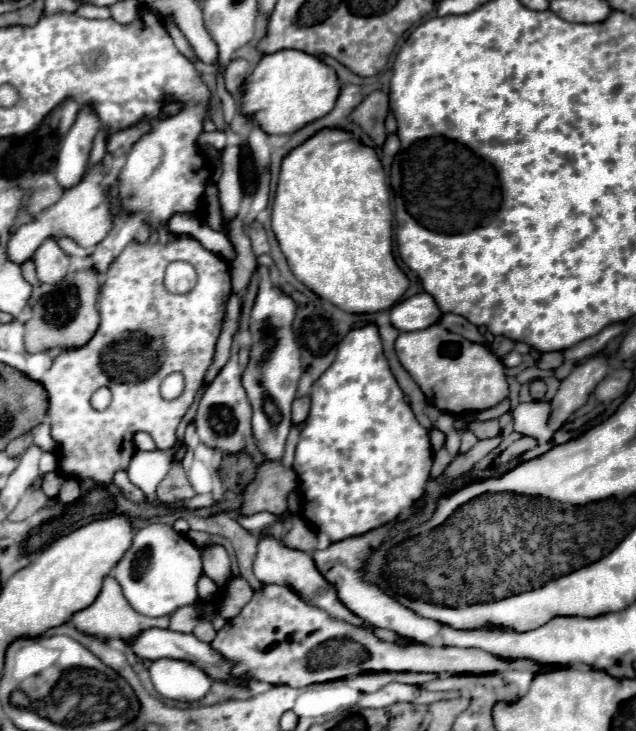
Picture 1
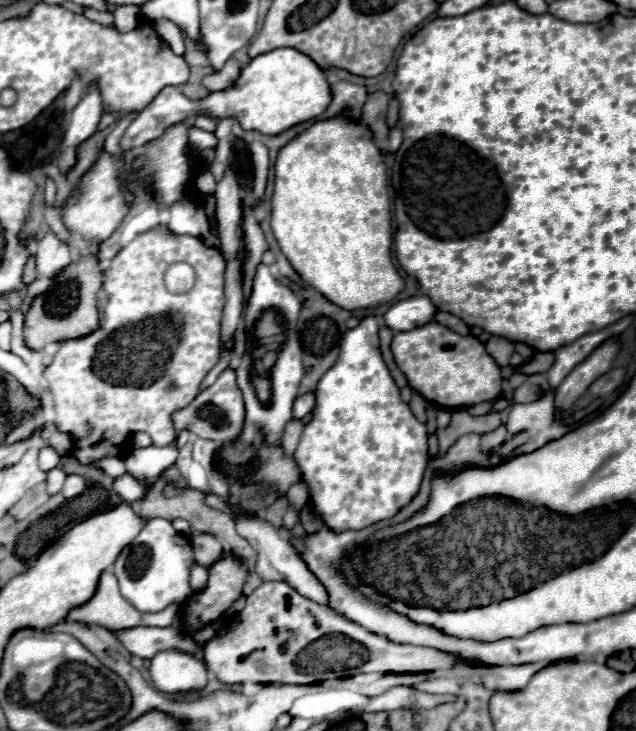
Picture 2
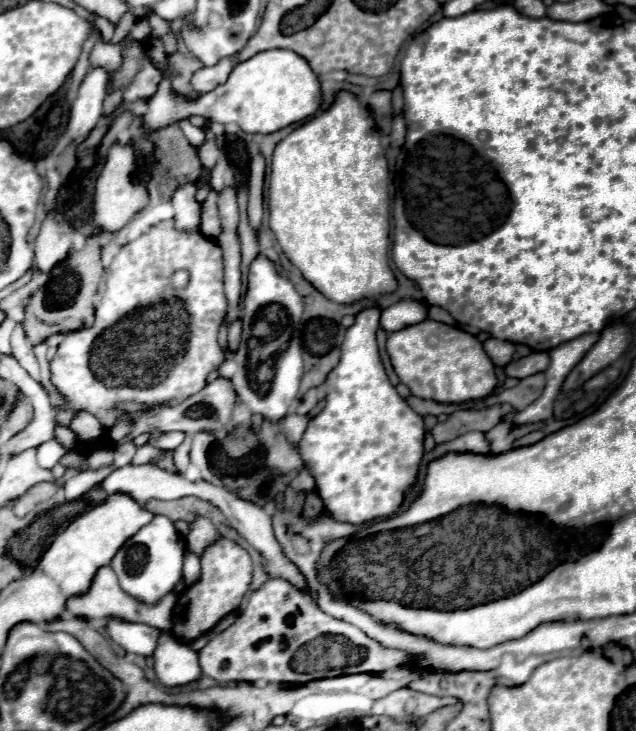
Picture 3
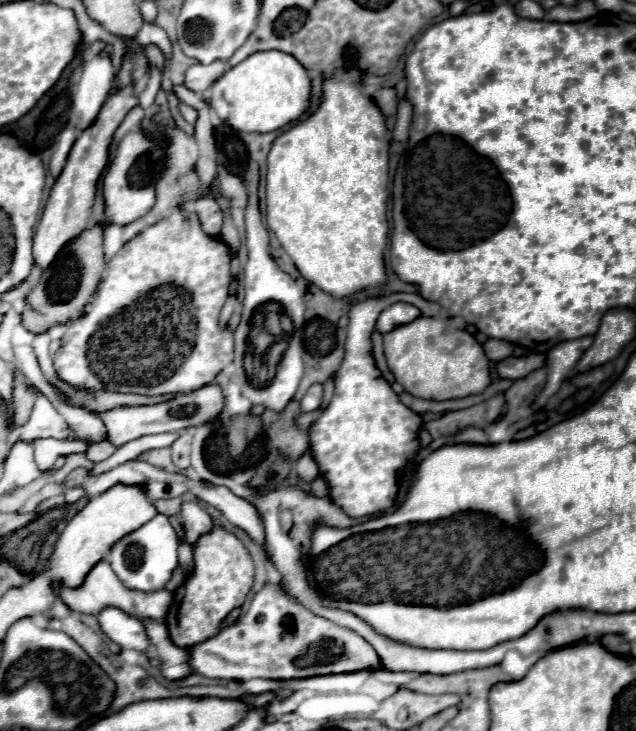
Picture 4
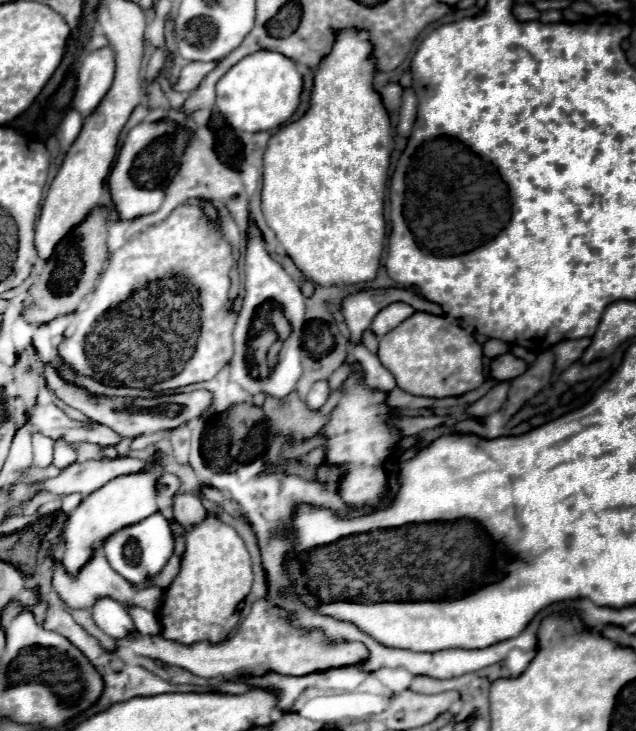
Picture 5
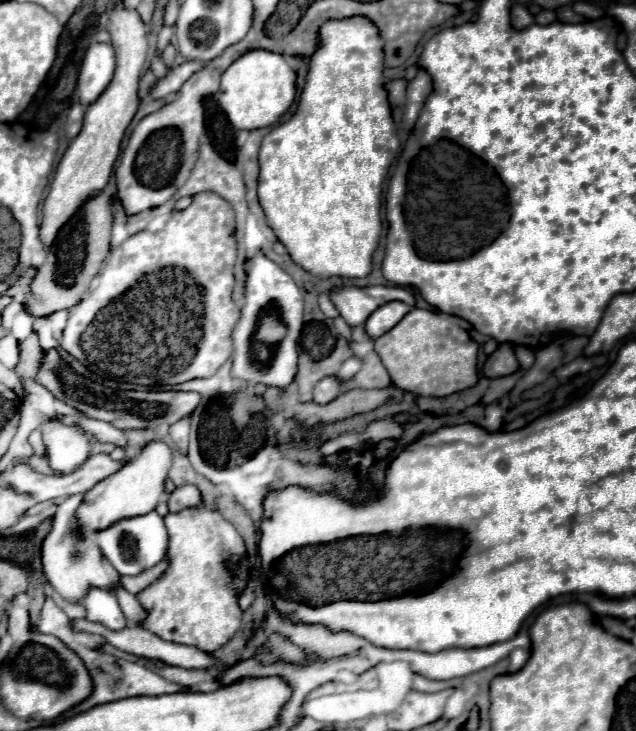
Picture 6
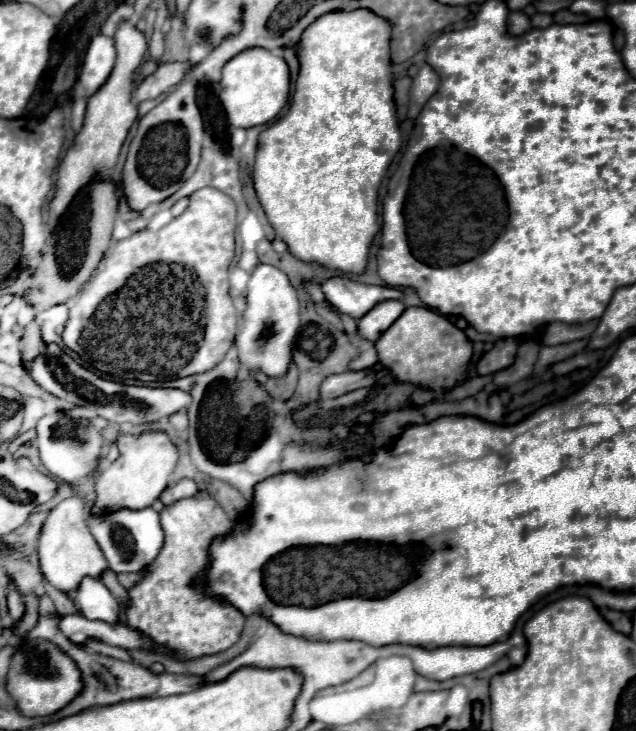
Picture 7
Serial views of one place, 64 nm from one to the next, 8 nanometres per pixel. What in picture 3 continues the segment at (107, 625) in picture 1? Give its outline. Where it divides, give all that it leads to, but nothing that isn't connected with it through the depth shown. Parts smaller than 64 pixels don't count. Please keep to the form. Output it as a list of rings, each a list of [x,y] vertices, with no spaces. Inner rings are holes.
[[[104,566],[98,570],[98,574],[94,576],[94,582],[90,586],[90,590],[84,594],[84,596],[74,596],[68,600],[66,604],[66,610],[72,614],[72,616],[78,616],[78,618],[86,618],[86,620],[92,620],[92,618],[98,618],[98,620],[110,620],[110,618],[116,618],[116,620],[124,620],[124,622],[140,622],[140,624],[148,624],[148,626],[154,626],[154,628],[162,628],[162,630],[170,630],[172,628],[172,610],[174,610],[174,604],[176,604],[176,594],[168,594],[164,596],[162,602],[158,602],[156,606],[146,606],[146,604],[140,604],[136,602],[132,596],[128,596],[118,580],[116,580],[116,574],[112,572],[110,566]]]

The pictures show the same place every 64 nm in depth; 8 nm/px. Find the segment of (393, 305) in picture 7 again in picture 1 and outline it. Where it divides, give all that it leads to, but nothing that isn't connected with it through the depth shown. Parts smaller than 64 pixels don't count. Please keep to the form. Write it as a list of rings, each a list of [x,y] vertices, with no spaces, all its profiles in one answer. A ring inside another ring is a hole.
[[[420,292],[392,306],[390,318],[400,332],[408,332],[408,330],[424,330],[440,322],[442,312],[440,308],[436,310],[436,302],[432,300],[432,296],[428,296],[428,292]]]

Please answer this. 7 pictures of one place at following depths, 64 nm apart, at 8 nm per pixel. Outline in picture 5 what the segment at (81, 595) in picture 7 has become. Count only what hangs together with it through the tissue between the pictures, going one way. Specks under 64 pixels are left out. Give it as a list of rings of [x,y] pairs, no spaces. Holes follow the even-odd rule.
[[[102,598],[92,606],[92,618],[100,630],[104,630],[110,638],[120,640],[128,636],[138,636],[132,618],[128,616],[126,608],[116,600]]]

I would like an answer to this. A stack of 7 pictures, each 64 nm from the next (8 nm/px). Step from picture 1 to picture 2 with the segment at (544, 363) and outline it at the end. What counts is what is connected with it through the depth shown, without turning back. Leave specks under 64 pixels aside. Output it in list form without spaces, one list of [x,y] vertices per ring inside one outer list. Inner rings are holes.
[[[536,352],[528,364],[520,366],[520,372],[526,372],[526,374],[546,372],[554,364],[554,360],[556,360],[556,356],[552,352]]]

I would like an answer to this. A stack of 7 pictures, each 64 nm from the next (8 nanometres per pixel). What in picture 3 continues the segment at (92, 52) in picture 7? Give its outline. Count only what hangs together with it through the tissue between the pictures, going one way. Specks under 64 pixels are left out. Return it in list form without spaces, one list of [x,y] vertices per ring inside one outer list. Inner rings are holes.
[[[94,68],[86,74],[70,108],[70,122],[66,128],[66,136],[70,140],[86,138],[88,132],[96,128],[102,116],[102,102],[106,98],[106,80],[108,74],[104,68]]]

